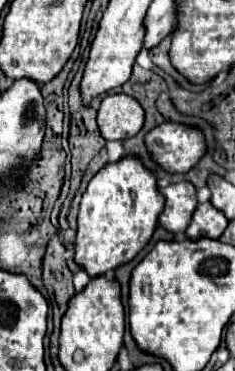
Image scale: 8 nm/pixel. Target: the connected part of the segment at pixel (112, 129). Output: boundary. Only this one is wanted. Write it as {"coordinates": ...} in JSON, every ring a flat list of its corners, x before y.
{"coordinates":[[125,93,107,95,97,111,97,123,103,139,125,141,143,127,143,107]]}

